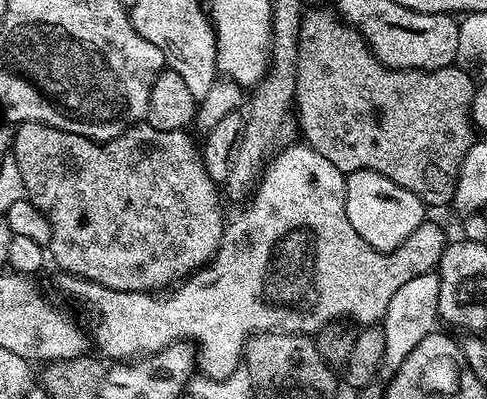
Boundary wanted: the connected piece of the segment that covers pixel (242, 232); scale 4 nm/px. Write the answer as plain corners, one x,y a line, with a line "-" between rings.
308,145
300,146
285,147
268,160
248,200
249,208
230,227
228,224
224,228
221,243
212,259
206,266
186,275
172,289
164,293
120,291
89,279
79,279
75,275
62,278
62,289
74,295
87,310
93,311
91,339
97,342
96,350
106,360
133,361
162,351
171,343
188,341
190,344
197,343
195,363
200,374
225,381
237,366
242,366
245,343
252,335
262,331
286,331
292,335
313,337
321,333
316,331
348,315
357,325
380,324
387,313
392,294
406,281
411,281
411,277
434,270
440,264
447,238
444,229
432,221
420,223
394,251
377,251
367,245
367,241
351,229
351,221
347,221
347,176
335,169
323,153
315,153
315,149

